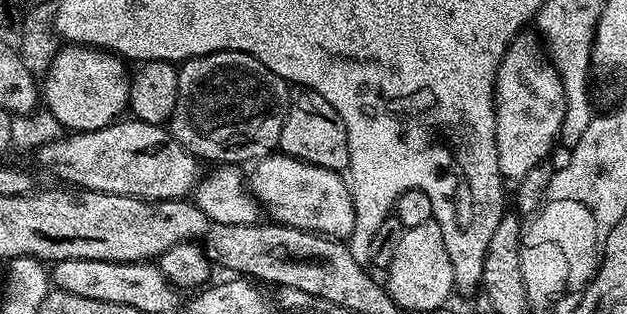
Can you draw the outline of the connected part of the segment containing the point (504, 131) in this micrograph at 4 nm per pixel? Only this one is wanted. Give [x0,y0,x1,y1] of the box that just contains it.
[493,32,564,183]

